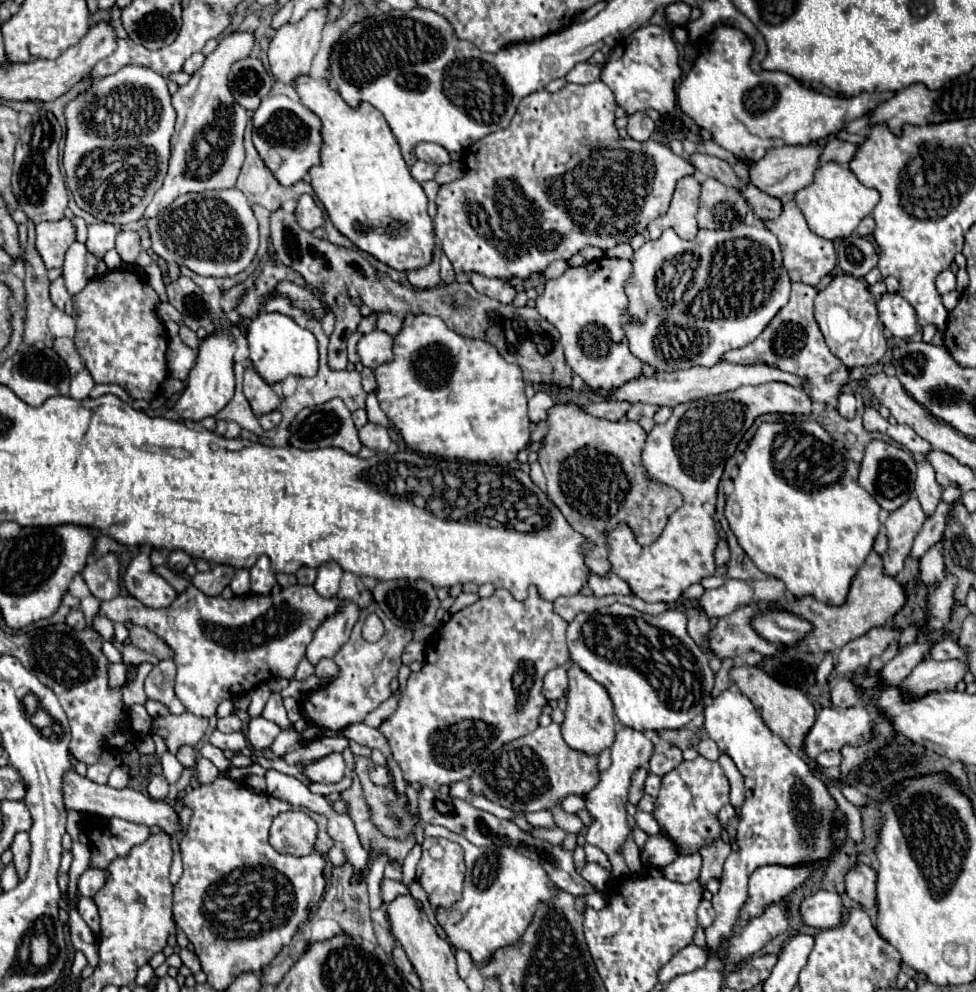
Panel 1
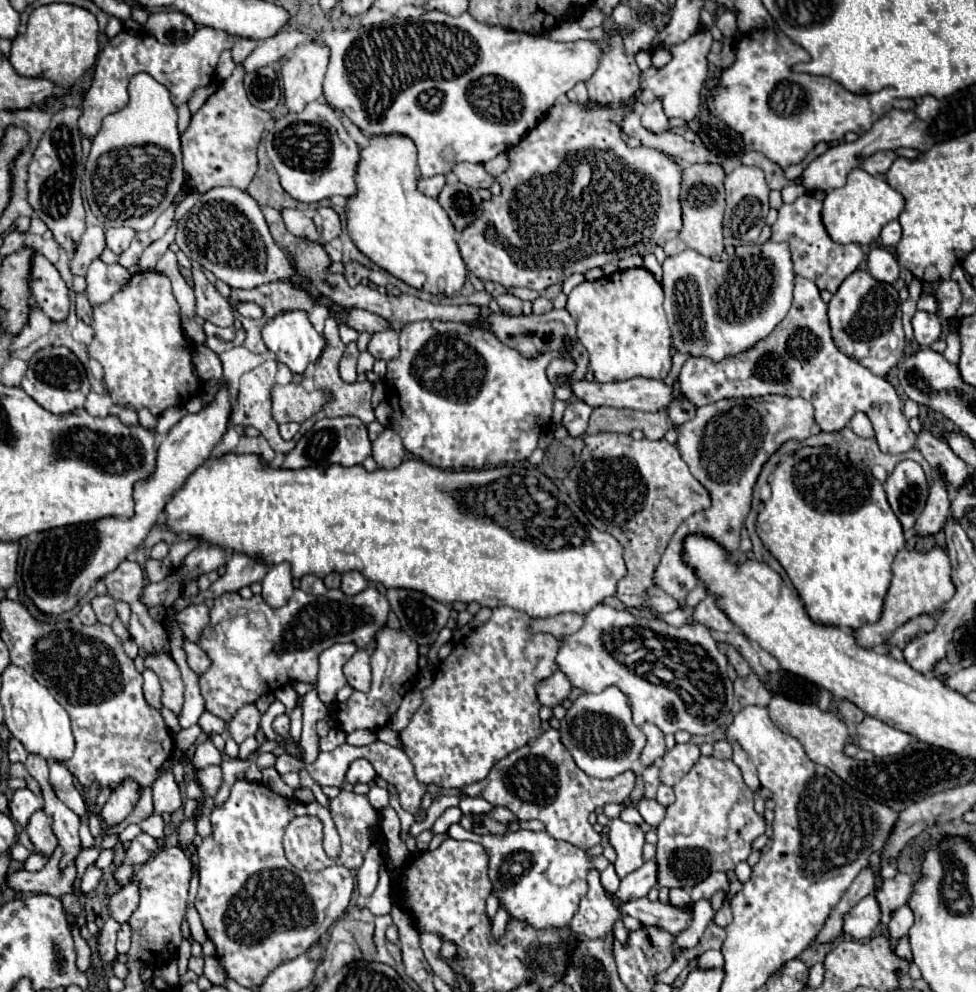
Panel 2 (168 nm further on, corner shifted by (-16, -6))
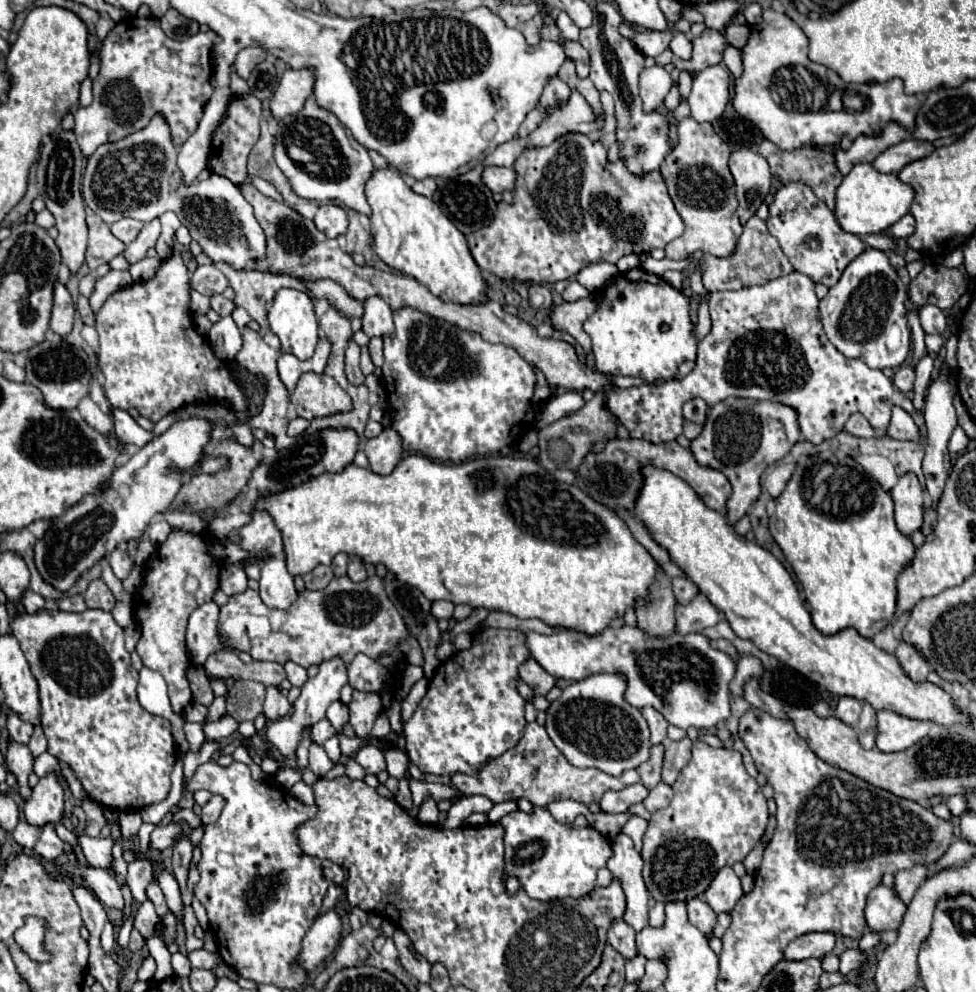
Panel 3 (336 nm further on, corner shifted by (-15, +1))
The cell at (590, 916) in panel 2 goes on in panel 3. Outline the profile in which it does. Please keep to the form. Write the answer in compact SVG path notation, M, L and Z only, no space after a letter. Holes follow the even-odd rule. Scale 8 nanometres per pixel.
M623 918L611 922L611 928L607 932L607 942L623 958L633 958L637 954L637 948L635 948L635 930Z

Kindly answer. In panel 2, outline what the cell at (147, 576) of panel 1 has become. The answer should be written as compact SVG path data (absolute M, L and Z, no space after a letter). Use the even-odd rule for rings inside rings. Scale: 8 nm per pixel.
M188 605L176 615L176 623L182 627L188 641L198 643L200 633L210 623L210 609L206 605Z

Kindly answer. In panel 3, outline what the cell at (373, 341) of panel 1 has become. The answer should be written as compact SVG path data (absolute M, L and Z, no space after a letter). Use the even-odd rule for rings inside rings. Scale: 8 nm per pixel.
M373 296L365 300L365 314L363 314L363 332L369 338L385 338L393 336L393 312L385 300Z

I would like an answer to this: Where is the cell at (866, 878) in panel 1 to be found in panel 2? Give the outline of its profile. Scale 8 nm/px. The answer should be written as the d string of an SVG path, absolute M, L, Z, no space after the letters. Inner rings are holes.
M896 873L894 879L886 879L882 883L882 887L876 891L876 899L880 901L880 907L882 907L884 925L888 925L892 911L896 911L908 903L908 899L912 895L912 885L914 885L914 881L906 873Z

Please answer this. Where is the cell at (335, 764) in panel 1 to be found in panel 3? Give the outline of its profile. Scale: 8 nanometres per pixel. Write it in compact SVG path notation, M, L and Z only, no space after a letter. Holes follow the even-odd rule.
M365 744L361 746L353 760L365 770L365 774L377 774L381 770L385 770L385 760L383 760L383 754L379 750L377 744Z

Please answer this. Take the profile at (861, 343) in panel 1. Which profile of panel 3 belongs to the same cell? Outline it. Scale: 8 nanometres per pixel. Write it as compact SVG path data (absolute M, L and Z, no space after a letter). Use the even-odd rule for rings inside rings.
M867 248L861 256L857 256L843 272L841 280L829 288L827 296L819 302L821 322L825 328L827 338L833 342L833 346L845 354L847 358L859 358L869 368L895 368L901 366L909 356L909 344L911 344L911 332L907 328L905 320L905 284L899 280L897 272L891 268L889 258L883 250Z

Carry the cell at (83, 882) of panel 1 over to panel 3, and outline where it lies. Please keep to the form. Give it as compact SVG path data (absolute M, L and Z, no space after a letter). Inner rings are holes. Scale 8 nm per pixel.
M171 822L171 824L159 824L155 826L155 830L151 832L151 842L149 846L155 850L165 850L167 846L173 846L175 840L181 834L181 824L179 822Z

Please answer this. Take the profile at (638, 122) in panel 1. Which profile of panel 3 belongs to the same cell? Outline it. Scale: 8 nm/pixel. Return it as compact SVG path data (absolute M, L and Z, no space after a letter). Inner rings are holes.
M661 66L645 68L639 78L639 94L643 100L645 112L655 112L663 106L665 96L669 94L673 86L673 78L669 72L665 72Z

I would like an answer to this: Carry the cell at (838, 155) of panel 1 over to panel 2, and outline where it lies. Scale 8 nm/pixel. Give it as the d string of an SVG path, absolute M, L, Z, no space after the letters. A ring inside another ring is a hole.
M878 151L876 155L868 157L864 163L862 163L862 169L866 169L870 175L884 175L890 165L896 161L896 153L894 151Z

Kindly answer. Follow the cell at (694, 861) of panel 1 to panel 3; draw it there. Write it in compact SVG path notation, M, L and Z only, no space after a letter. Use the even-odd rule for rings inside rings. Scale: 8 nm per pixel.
M731 866L721 868L715 874L713 882L709 884L707 892L703 894L705 901L717 915L721 912L731 912L741 896L743 896L741 880L737 878L737 874L733 872Z

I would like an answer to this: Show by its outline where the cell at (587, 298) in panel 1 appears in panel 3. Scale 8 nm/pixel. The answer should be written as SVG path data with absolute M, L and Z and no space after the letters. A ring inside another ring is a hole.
M643 268L623 272L603 288L597 308L585 320L583 330L591 336L595 368L603 374L639 376L645 380L673 378L677 372L677 364L681 364L683 360L695 360L697 356L697 338L689 322L689 298L671 284L667 284L661 276L649 274ZM661 324L667 324L669 330L663 332Z

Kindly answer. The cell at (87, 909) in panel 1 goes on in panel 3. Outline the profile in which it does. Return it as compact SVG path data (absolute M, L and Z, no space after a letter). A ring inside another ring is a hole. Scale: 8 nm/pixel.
M135 860L129 864L129 876L127 876L127 886L131 888L133 900L137 904L143 904L145 898L145 888L147 884L155 878L153 864L149 860Z

